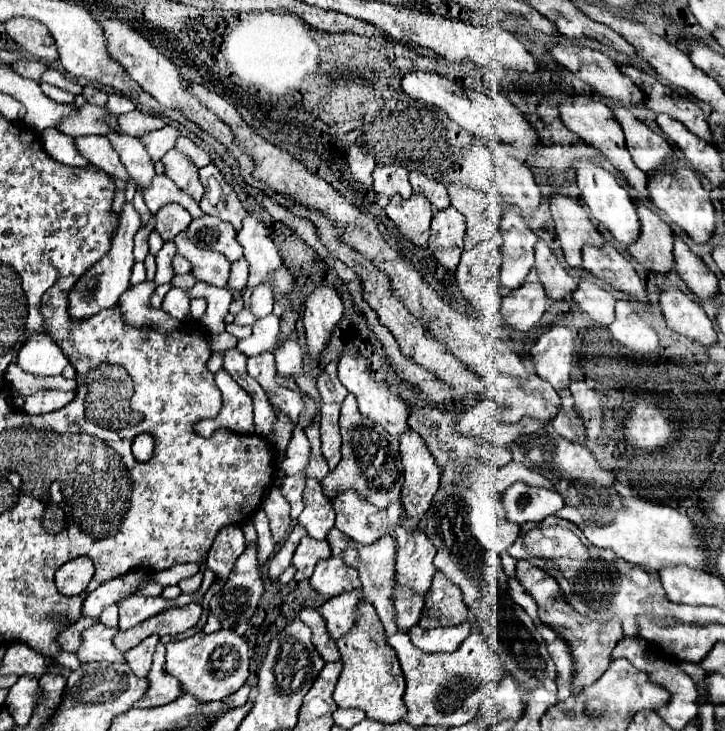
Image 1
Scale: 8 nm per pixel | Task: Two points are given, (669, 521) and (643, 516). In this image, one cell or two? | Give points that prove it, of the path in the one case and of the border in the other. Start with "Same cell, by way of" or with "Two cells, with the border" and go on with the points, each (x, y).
Same cell, by way of (656, 516)

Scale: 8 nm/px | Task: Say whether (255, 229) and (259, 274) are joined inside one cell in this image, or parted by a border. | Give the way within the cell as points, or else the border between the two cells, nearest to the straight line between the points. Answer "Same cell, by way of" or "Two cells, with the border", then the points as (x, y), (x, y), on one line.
Same cell, by way of (252, 250)

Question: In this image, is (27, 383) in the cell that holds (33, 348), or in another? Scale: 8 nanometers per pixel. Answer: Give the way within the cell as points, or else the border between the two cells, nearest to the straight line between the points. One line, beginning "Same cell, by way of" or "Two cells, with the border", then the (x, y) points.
Two cells, with the border (15, 362), (18, 364), (18, 367), (22, 371), (25, 371), (26, 373), (35, 376), (58, 376), (62, 374)

